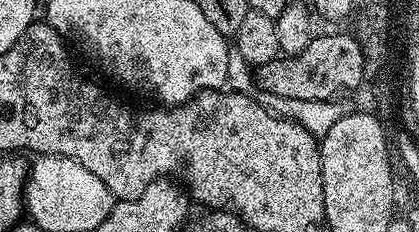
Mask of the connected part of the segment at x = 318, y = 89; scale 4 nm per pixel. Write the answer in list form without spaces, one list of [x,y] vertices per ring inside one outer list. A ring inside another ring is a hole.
[[[352,33],[314,35],[305,50],[297,57],[277,59],[260,66],[255,72],[258,89],[273,94],[276,99],[302,99],[304,101],[332,101],[343,90],[353,90],[364,81],[362,48]]]

